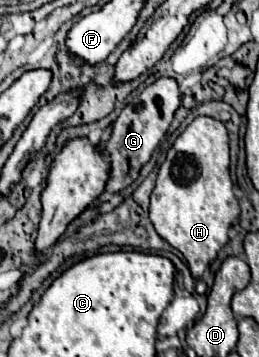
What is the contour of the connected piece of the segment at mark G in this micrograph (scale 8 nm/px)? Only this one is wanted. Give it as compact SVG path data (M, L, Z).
M156 79L152 85L148 85L138 97L134 97L116 117L112 123L112 135L104 143L104 155L110 157L110 179L104 187L104 193L122 191L130 183L134 183L140 175L142 165L146 165L154 153L154 149L164 139L176 109L180 107L180 89L174 79Z

